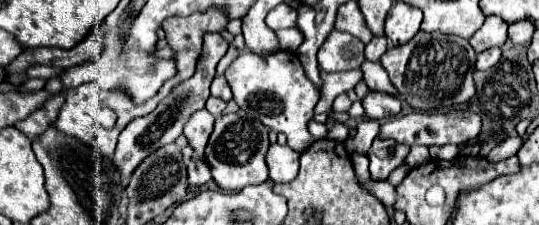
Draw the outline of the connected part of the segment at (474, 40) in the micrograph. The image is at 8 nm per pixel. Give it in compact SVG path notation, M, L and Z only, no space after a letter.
M489 16L485 24L469 38L469 44L479 54L493 46L503 46L505 40L507 40L507 24L497 16Z

